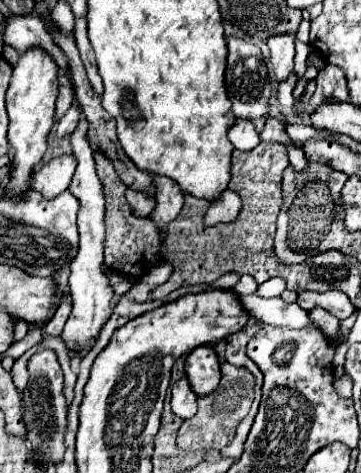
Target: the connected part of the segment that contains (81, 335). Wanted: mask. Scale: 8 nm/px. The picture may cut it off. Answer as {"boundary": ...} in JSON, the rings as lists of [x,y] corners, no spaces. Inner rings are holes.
{"boundary":[[[76,103],[76,109],[80,113],[80,123],[76,125],[76,131],[70,135],[72,151],[78,161],[76,173],[70,183],[70,191],[80,199],[80,217],[78,217],[78,233],[80,233],[80,249],[76,259],[70,263],[70,295],[72,295],[72,313],[64,325],[62,339],[66,347],[70,349],[70,357],[82,357],[88,349],[88,341],[98,335],[100,327],[104,325],[104,319],[112,315],[112,287],[108,277],[104,275],[104,235],[106,235],[106,223],[104,223],[104,187],[100,183],[100,177],[96,175],[96,161],[94,151],[88,141],[88,119],[84,115],[84,109],[80,103]]]}

